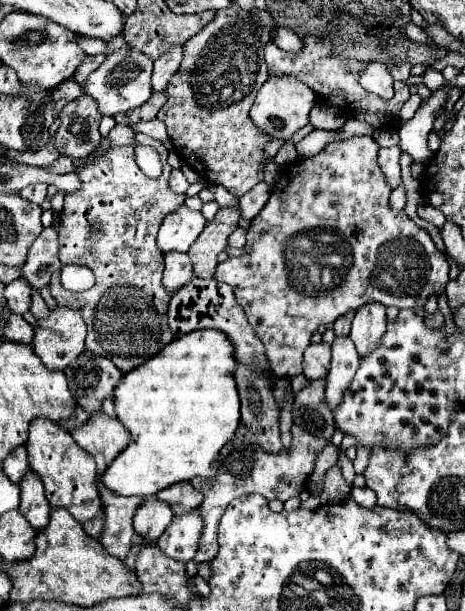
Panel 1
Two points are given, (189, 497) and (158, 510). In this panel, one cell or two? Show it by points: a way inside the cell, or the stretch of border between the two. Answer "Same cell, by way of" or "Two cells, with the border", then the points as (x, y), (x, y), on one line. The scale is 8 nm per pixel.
Two cells, with the border (154, 496), (156, 499), (158, 499), (158, 501), (164, 501), (164, 503), (170, 505), (175, 516)

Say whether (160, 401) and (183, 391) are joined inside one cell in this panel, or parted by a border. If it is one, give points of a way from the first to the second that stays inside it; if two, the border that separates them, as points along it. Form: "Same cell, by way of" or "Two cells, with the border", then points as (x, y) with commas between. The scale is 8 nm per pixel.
Same cell, by way of (172, 394)

